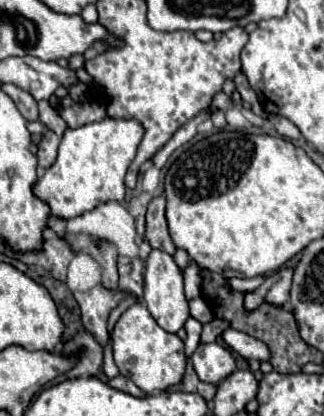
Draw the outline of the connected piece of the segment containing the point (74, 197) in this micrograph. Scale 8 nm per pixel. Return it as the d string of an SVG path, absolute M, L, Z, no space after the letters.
M107 117L103 121L87 123L81 127L67 127L57 161L45 171L43 177L35 183L33 191L39 199L49 203L51 215L71 219L77 217L99 203L105 201L121 201L125 197L125 173L129 163L133 161L137 147L145 135L145 129L135 119L113 119Z

